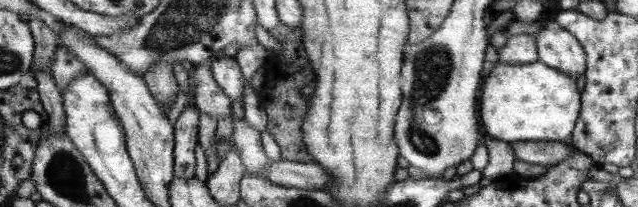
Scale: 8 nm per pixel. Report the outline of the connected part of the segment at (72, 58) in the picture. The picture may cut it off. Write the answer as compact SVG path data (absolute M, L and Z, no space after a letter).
M59 46L57 54L50 62L50 70L57 81L62 93L70 87L70 84L82 74L92 73L89 65L81 58L71 54L65 46Z

